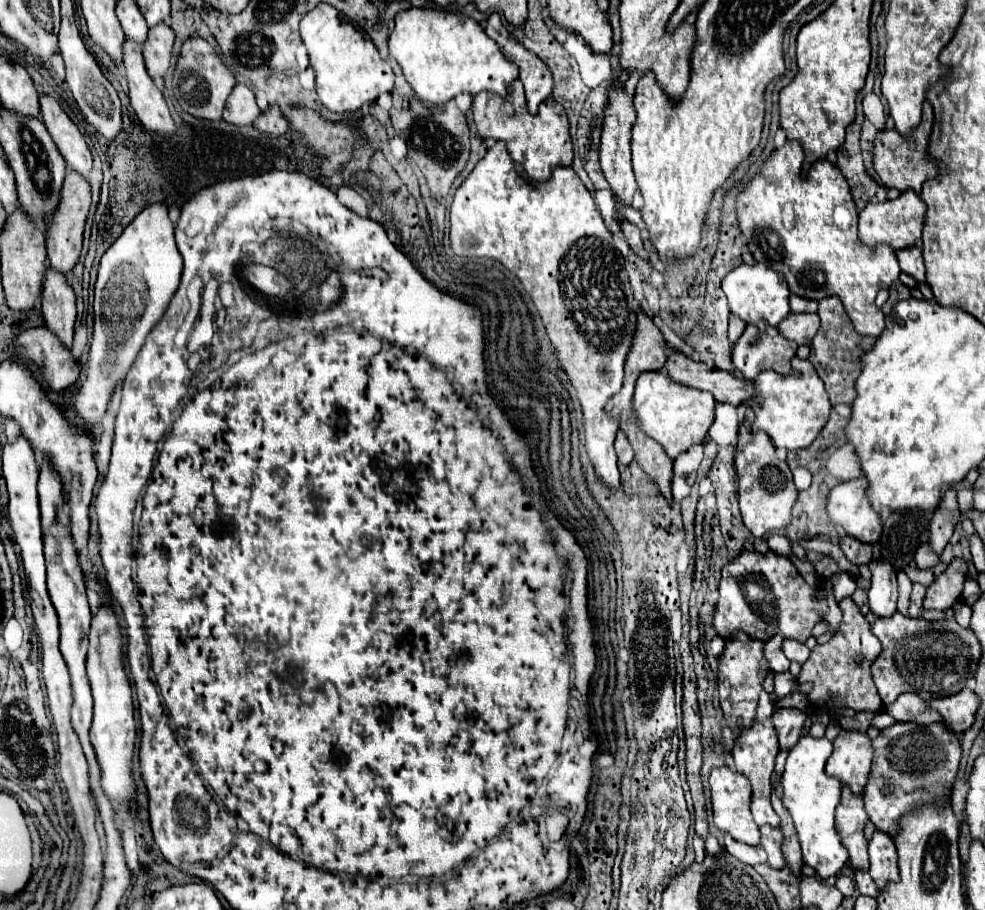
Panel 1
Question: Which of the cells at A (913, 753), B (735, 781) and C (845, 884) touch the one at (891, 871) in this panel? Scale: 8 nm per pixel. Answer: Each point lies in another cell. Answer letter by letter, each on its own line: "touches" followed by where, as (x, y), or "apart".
A: touches (884, 832)
B: apart
C: apart

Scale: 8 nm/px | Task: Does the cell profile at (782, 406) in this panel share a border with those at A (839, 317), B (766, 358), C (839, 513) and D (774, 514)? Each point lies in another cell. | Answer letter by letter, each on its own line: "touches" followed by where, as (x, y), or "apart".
A: touches (821, 380)
B: touches (777, 371)
C: apart
D: touches (765, 434)

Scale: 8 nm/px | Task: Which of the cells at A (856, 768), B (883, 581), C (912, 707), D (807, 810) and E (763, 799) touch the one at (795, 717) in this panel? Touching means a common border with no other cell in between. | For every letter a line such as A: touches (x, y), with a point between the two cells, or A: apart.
A: apart
B: apart
C: apart
D: touches (795, 743)
E: touches (776, 734)

